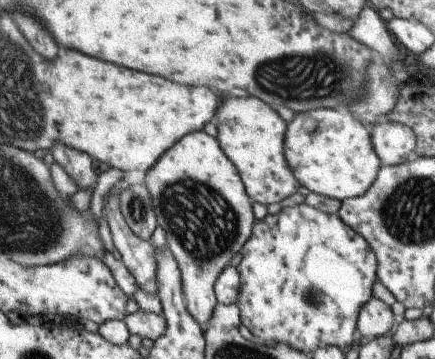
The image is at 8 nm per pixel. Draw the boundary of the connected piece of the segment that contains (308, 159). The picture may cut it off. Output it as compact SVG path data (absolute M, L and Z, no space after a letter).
M339 106L335 109L319 108L308 112L296 113L286 123L283 134L283 157L289 171L301 186L310 192L341 201L343 198L354 198L363 195L373 183L378 169L381 167L379 158L375 155L370 133L361 125L348 109Z

